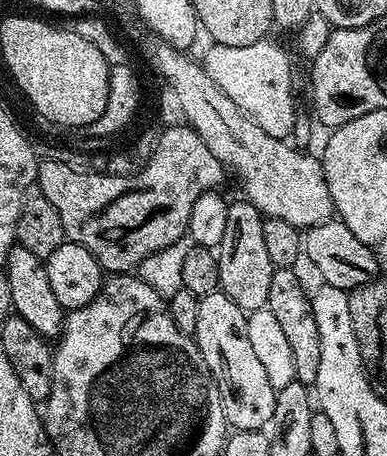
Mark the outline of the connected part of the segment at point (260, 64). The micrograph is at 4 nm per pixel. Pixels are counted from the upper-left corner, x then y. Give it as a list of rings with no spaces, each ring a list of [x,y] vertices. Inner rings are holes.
[[[271,38],[258,40],[253,42],[253,46],[225,46],[212,43],[211,49],[201,56],[201,63],[209,74],[209,78],[213,78],[213,82],[217,82],[217,86],[221,86],[221,90],[225,90],[225,94],[229,94],[229,98],[233,98],[233,102],[237,102],[237,106],[249,119],[257,122],[257,126],[261,126],[261,130],[265,130],[265,134],[283,140],[290,137],[293,130],[297,106],[295,106],[295,98],[291,94],[291,60],[282,46],[274,44],[273,40]]]

